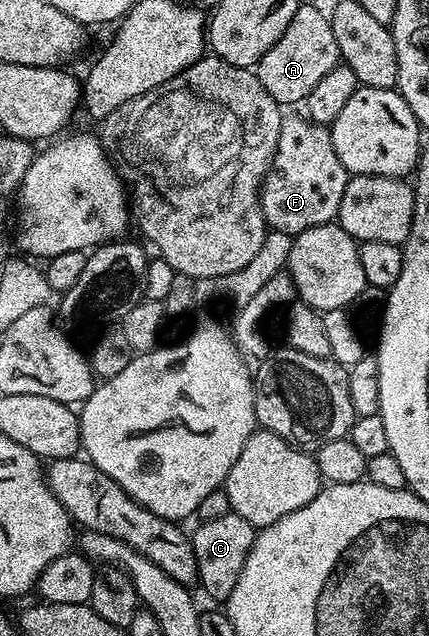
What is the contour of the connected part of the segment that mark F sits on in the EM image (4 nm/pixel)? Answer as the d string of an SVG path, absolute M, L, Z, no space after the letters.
M302 113L287 114L280 125L278 150L260 188L267 228L295 236L304 229L335 222L347 178L336 149L332 149L329 126L314 123Z

